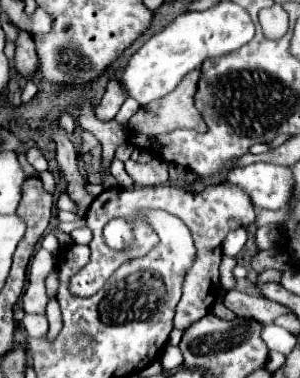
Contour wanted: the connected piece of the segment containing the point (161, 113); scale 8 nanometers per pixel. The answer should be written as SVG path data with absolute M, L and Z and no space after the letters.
M199 67L189 71L183 77L183 81L171 93L167 93L165 97L161 97L157 101L151 101L151 103L139 107L139 111L127 123L127 129L135 131L135 133L145 133L145 135L169 133L169 131L175 131L175 129L194 129L200 133L205 133L207 126L199 115L199 111L195 109L195 103L193 103L195 89L197 89L197 79L199 79Z

